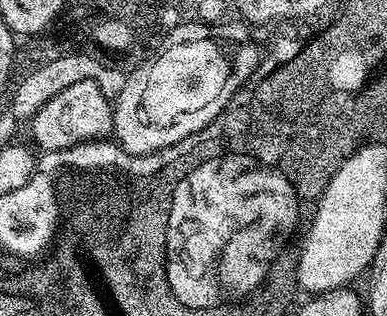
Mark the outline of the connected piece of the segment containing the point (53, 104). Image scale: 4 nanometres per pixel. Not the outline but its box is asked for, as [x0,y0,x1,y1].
[31,80,113,151]

